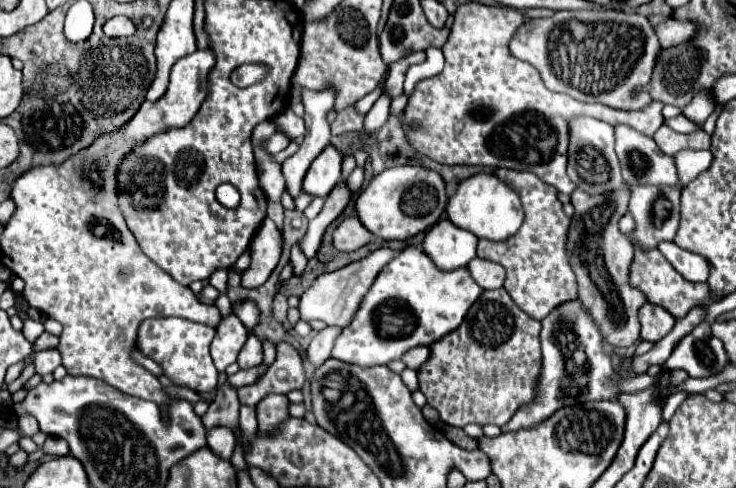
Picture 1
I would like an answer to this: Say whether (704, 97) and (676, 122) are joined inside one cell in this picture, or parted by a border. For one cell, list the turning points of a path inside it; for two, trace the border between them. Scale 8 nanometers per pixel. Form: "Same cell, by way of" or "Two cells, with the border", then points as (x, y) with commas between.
Two cells, with the border (682, 114), (686, 118), (688, 118), (689, 121), (692, 121), (698, 128)

